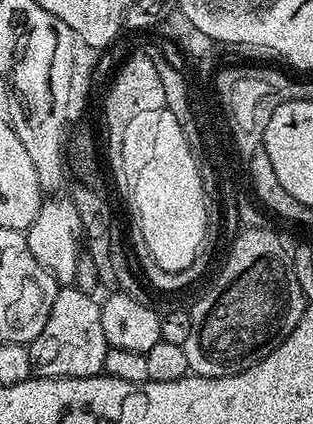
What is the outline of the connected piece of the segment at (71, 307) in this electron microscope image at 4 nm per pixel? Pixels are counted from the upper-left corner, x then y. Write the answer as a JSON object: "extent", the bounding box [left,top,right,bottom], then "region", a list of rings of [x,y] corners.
{"extent":[29,286,107,378],"region":[[[77,286],[59,287],[56,302],[52,302],[52,314],[44,322],[44,330],[36,334],[29,344],[30,361],[34,372],[52,378],[92,378],[103,375],[107,342],[104,326],[100,323],[101,303],[90,297],[89,291]]]}

